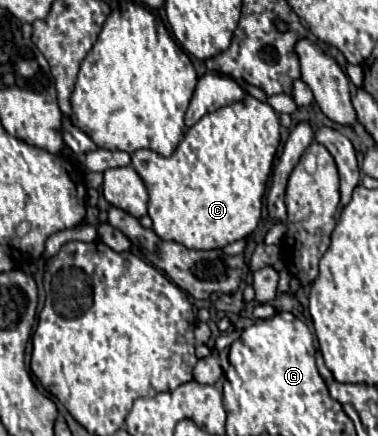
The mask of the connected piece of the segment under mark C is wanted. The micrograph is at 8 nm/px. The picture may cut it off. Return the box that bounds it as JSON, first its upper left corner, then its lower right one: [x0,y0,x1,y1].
[132,95,280,249]

